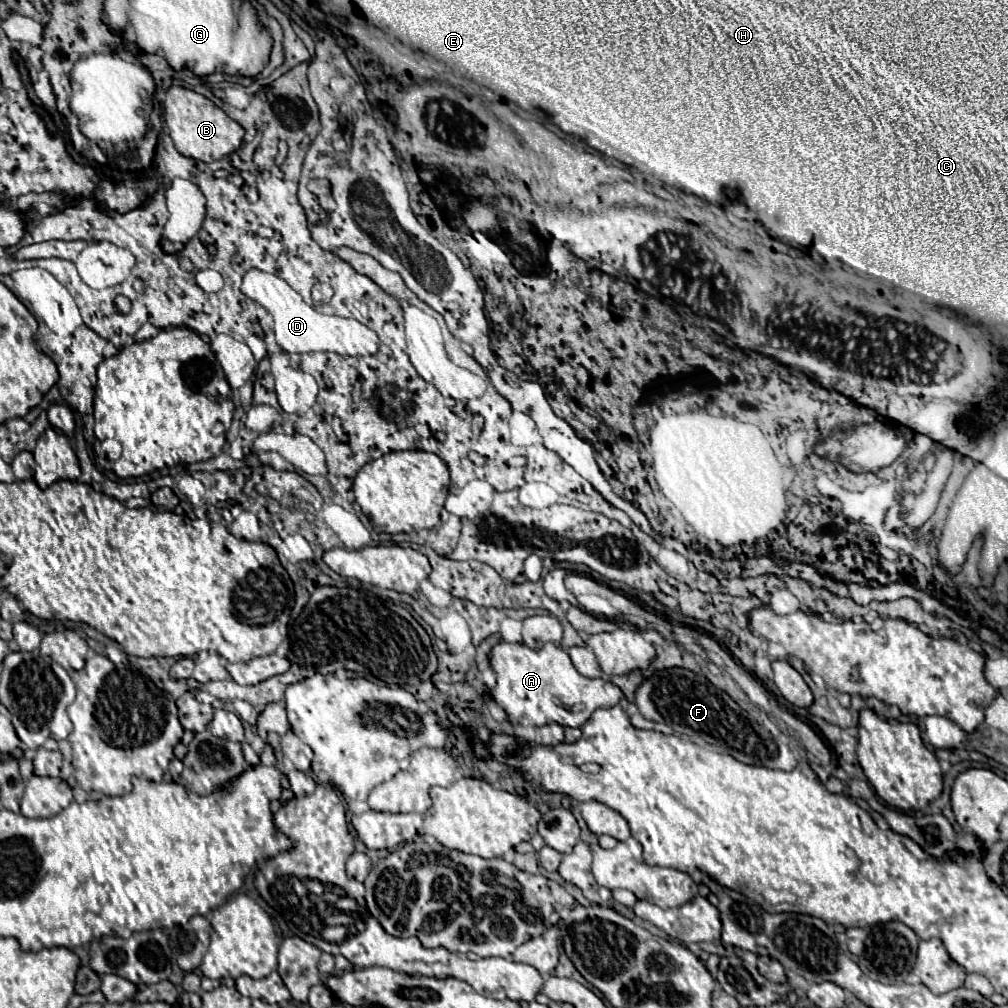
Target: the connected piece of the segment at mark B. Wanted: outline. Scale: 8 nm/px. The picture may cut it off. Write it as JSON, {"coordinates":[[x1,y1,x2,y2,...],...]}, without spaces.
{"coordinates":[[185,87,167,89,165,101,163,101,163,119,165,119,165,125,169,127,169,135,177,151,185,157,205,161,205,163,223,159,225,155,231,155,233,151,237,151,245,135,243,127,239,127,239,123,229,119,213,101]]}

